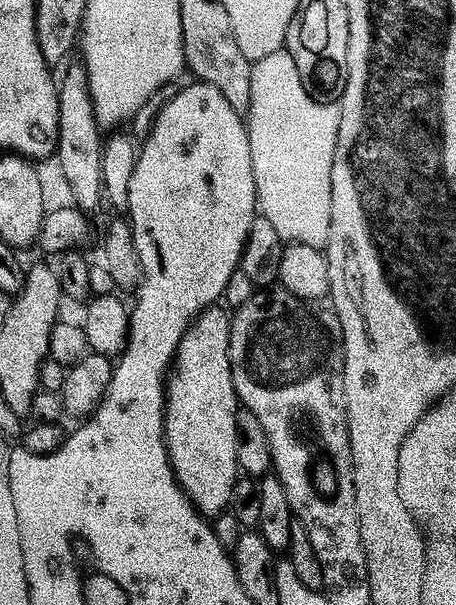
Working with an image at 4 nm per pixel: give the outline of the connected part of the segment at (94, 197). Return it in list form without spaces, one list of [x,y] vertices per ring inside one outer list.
[[[82,63],[70,66],[63,79],[59,80],[59,141],[55,149],[60,171],[70,189],[71,202],[77,210],[92,213],[102,196],[102,150],[103,136],[93,111],[89,93],[88,71]]]

